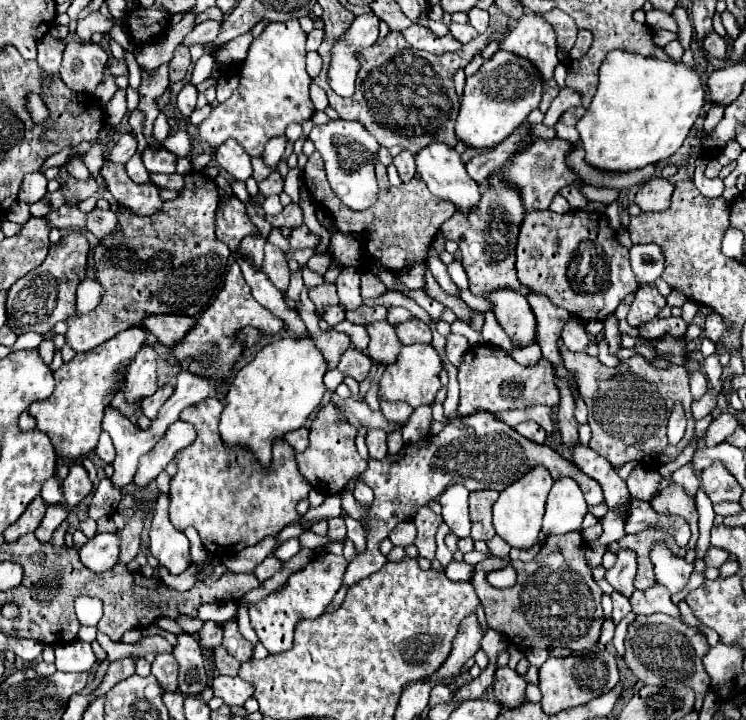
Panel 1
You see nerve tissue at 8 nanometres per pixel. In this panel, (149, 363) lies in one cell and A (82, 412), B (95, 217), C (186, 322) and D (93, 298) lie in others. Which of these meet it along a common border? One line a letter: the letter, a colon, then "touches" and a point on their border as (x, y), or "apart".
A: touches (138, 350)
B: apart
C: touches (153, 334)
D: apart

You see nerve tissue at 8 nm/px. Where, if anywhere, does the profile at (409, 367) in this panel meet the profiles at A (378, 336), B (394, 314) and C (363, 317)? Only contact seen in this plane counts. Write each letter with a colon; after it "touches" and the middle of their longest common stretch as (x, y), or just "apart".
A: touches (397, 357)
B: apart
C: apart

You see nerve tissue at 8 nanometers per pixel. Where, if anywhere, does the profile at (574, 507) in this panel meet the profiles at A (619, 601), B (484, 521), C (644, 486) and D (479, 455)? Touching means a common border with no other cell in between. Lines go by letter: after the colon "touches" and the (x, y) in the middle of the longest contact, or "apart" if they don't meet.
A: apart
B: apart
C: apart
D: touches (578, 486)

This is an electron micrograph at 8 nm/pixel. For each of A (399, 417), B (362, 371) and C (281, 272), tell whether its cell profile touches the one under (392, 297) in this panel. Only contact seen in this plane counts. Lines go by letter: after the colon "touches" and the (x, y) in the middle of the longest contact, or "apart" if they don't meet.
A: apart
B: apart
C: apart

